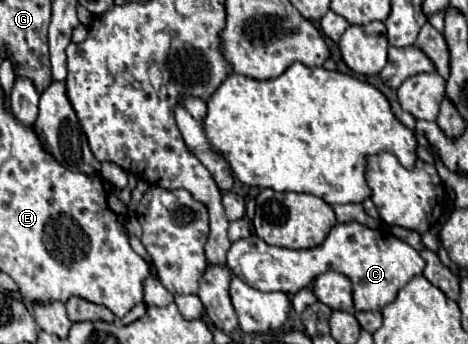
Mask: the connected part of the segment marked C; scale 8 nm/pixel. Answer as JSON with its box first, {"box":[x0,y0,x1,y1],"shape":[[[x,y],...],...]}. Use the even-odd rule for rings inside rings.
{"box":[227,222,425,312],"shape":[[[339,222],[335,224],[325,242],[321,246],[309,248],[309,250],[289,250],[289,248],[279,248],[279,246],[269,246],[257,236],[243,238],[235,244],[231,244],[227,252],[227,266],[233,270],[235,276],[243,278],[239,258],[245,252],[259,252],[265,256],[265,260],[259,262],[257,270],[261,278],[257,282],[249,282],[253,288],[261,292],[285,292],[285,294],[295,294],[301,288],[309,286],[319,274],[335,270],[345,274],[351,280],[353,286],[353,304],[355,310],[365,310],[365,312],[379,312],[383,306],[391,304],[397,298],[397,292],[409,284],[409,280],[417,274],[423,272],[425,260],[419,256],[415,248],[411,248],[407,242],[395,238],[393,234],[371,230],[359,222]]]}

